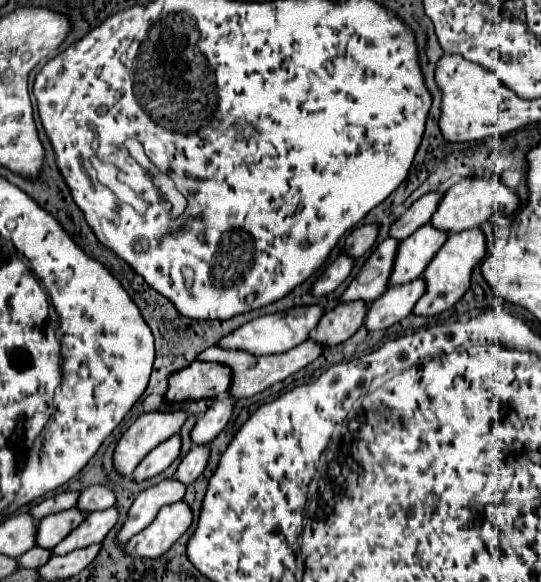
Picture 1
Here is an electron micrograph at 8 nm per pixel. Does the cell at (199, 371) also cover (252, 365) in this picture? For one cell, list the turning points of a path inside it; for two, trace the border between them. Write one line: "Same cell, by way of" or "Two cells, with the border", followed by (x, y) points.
Two cells, with the border (198, 360), (222, 363), (228, 365), (231, 368), (231, 371), (233, 372), (233, 382), (231, 383), (231, 389), (229, 389), (228, 394)

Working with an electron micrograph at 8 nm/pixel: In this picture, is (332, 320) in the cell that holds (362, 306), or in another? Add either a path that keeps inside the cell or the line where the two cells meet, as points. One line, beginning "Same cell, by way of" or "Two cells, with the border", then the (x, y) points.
Same cell, by way of (345, 313)

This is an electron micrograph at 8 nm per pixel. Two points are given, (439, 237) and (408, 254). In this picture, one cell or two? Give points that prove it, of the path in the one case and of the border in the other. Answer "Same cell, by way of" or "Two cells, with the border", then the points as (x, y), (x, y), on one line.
Same cell, by way of (418, 248), (405, 252)

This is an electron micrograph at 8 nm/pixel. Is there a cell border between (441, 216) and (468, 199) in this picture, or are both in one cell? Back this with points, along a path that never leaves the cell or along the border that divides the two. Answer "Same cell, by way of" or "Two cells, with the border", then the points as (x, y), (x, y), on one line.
Same cell, by way of (453, 203)

